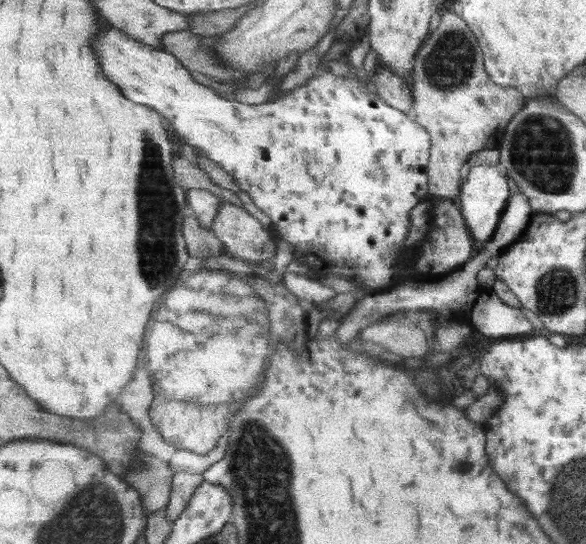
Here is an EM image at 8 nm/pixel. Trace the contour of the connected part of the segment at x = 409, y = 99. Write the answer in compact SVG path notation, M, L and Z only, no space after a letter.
M377 64L376 71L370 78L377 88L377 93L388 105L403 110L404 113L413 113L413 88L403 77L397 75L392 68Z

